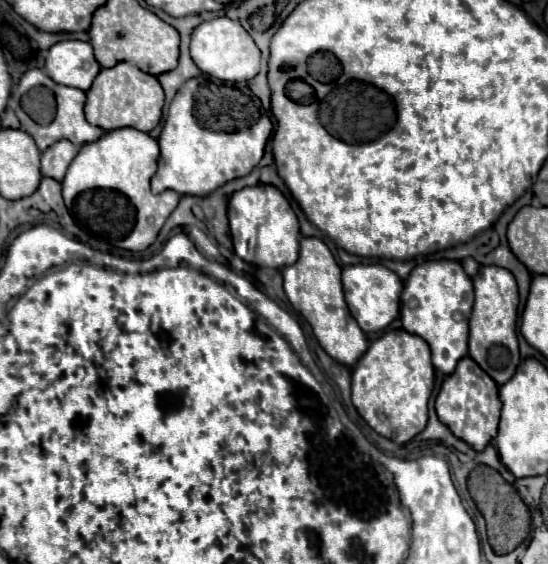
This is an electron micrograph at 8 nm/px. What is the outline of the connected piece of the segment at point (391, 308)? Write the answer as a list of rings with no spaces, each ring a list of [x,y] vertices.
[[[356,264],[342,268],[342,286],[346,294],[348,308],[352,316],[356,318],[358,326],[370,334],[384,330],[392,320],[400,314],[400,292],[402,292],[402,280],[382,264]]]

